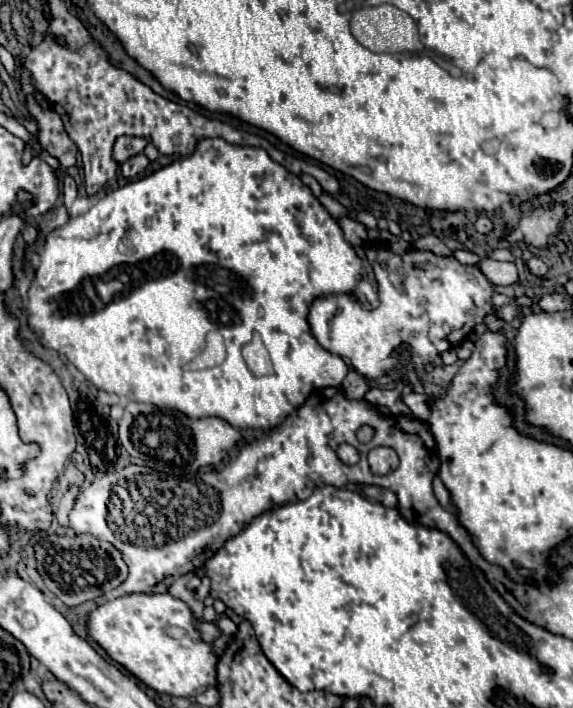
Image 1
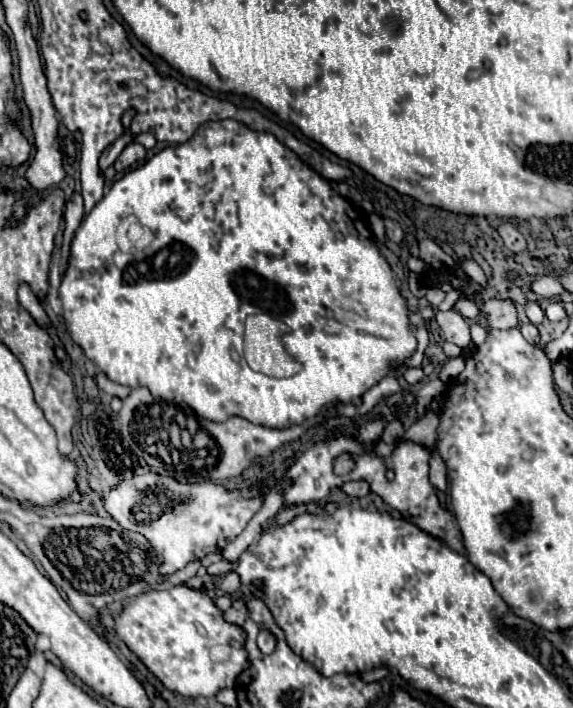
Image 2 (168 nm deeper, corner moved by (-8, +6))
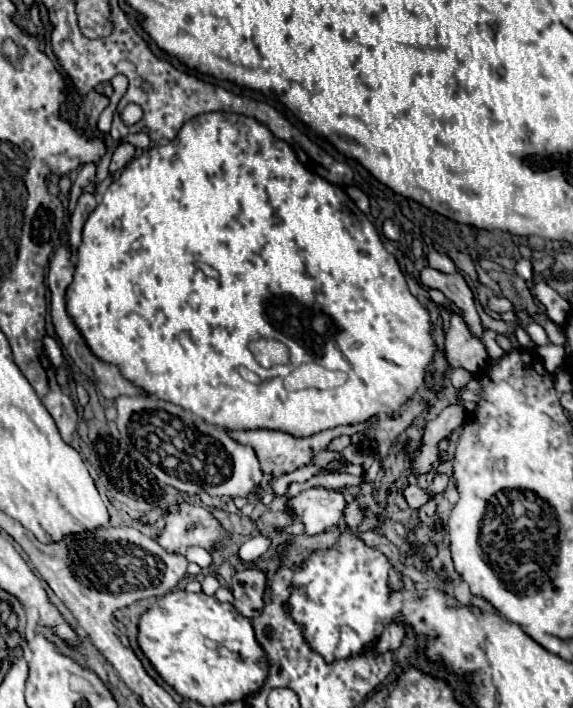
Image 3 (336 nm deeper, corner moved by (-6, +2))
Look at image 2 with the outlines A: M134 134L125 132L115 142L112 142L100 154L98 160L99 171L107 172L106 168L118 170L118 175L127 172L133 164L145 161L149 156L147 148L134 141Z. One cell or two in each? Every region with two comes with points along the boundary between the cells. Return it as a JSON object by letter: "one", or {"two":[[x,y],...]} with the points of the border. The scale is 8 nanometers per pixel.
{"A":{"two":[[133,141],[129,142],[121,150],[113,161],[112,168]]}}

